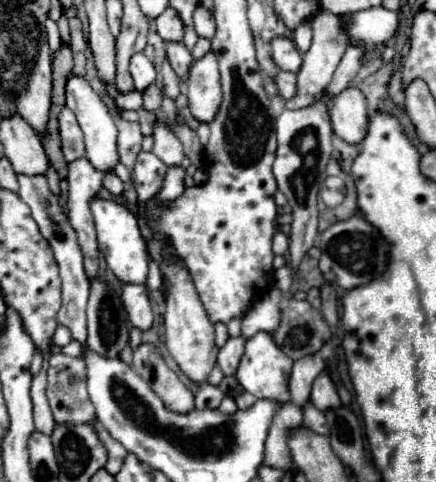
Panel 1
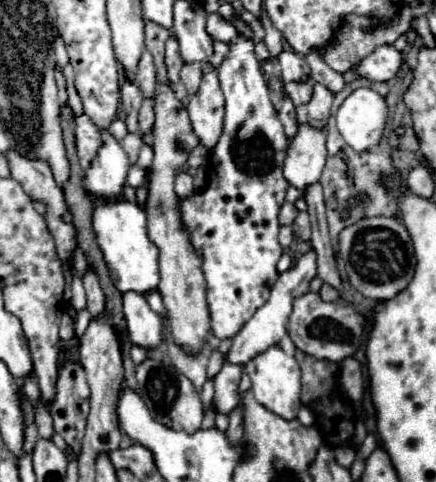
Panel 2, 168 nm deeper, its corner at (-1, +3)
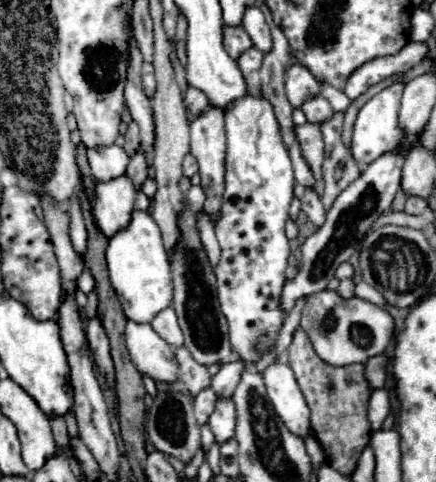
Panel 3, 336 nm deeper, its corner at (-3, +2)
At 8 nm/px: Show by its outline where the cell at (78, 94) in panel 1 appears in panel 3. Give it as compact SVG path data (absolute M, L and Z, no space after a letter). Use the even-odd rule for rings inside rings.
M114 178L112 182L100 182L96 186L96 202L94 202L94 220L106 238L112 238L120 230L124 230L134 212L136 190L132 182L124 178Z

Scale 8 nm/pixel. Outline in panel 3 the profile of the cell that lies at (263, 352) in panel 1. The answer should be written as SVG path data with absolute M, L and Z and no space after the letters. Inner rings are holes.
M274 362L264 370L264 382L270 396L270 402L274 404L280 420L292 430L292 434L300 438L312 436L310 426L310 408L298 388L298 382L292 374L292 368L282 362Z

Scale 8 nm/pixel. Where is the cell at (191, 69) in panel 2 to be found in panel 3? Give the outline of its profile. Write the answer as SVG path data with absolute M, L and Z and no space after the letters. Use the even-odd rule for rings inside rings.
M188 88L188 92L186 92L186 96L184 96L184 104L186 104L186 108L190 110L190 114L196 118L196 116L200 116L202 112L206 112L208 110L208 98L204 96L204 92L200 92L200 90L196 90L196 88Z

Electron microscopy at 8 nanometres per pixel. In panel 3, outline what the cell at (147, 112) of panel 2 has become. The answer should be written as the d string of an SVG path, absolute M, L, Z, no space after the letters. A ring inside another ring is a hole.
M138 148L138 152L130 158L126 176L132 180L136 190L140 190L142 184L146 182L146 178L148 178L148 164L146 164L146 154L144 154L142 148Z

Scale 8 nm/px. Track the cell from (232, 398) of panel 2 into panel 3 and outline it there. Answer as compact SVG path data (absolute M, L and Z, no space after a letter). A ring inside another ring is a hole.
M224 398L224 402L216 402L216 410L212 412L208 420L212 434L218 444L226 444L234 438L234 426L236 426L236 412L232 406L232 400Z

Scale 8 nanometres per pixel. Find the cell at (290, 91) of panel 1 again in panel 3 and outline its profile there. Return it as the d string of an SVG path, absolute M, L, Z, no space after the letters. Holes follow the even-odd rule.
M322 96L312 98L312 102L304 102L302 112L306 114L306 118L308 118L308 122L310 122L310 124L322 124L322 122L330 120L330 118L332 118L332 114L334 114L332 106L330 106L330 104L328 104L328 100L326 100L326 98L322 98Z

